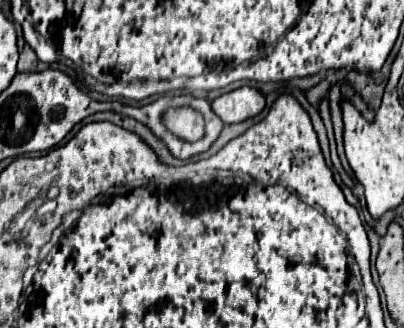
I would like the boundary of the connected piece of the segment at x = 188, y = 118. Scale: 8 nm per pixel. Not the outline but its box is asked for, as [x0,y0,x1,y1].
[162,107,204,143]

